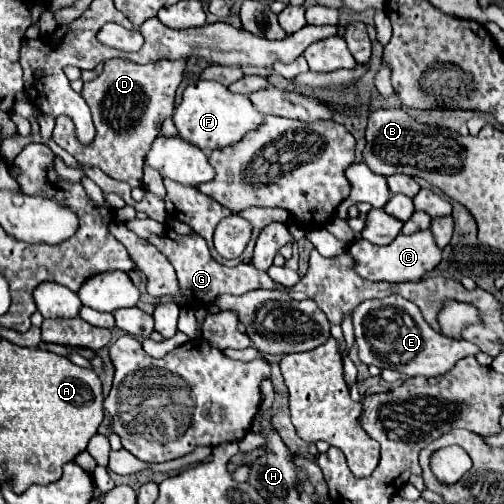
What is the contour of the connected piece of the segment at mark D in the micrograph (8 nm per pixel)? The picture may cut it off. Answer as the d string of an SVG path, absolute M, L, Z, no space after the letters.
M105 60L103 72L83 84L81 96L89 104L95 124L95 138L91 144L81 144L75 134L73 120L59 116L53 140L65 148L79 164L99 166L107 176L127 182L131 188L143 186L143 158L151 142L159 136L161 122L173 114L175 92L183 80L187 60L155 60L149 64L133 64L131 60Z

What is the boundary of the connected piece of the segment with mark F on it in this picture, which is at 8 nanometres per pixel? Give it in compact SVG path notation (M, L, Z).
M199 80L185 88L183 102L175 108L173 122L181 138L195 144L203 152L213 152L237 144L249 130L257 128L263 122L263 116L255 110L247 96L233 94L223 84Z

